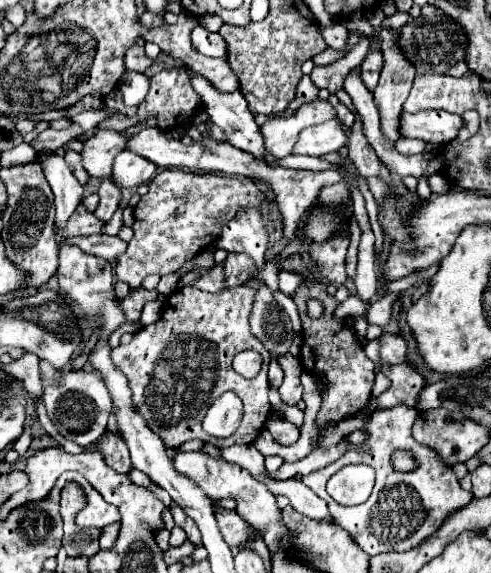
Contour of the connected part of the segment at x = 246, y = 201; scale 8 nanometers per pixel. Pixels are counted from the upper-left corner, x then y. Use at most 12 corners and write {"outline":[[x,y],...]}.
{"outline":[[162,170],[134,208],[116,276],[132,290],[210,246],[240,210],[274,224],[242,176]]}

